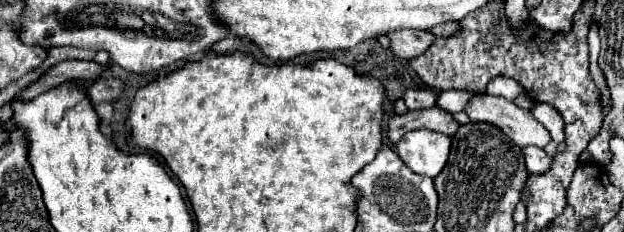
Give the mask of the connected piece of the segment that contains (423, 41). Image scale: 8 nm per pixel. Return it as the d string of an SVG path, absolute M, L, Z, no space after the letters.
M397 30L397 34L389 34L393 54L413 60L429 50L435 36L429 30Z

